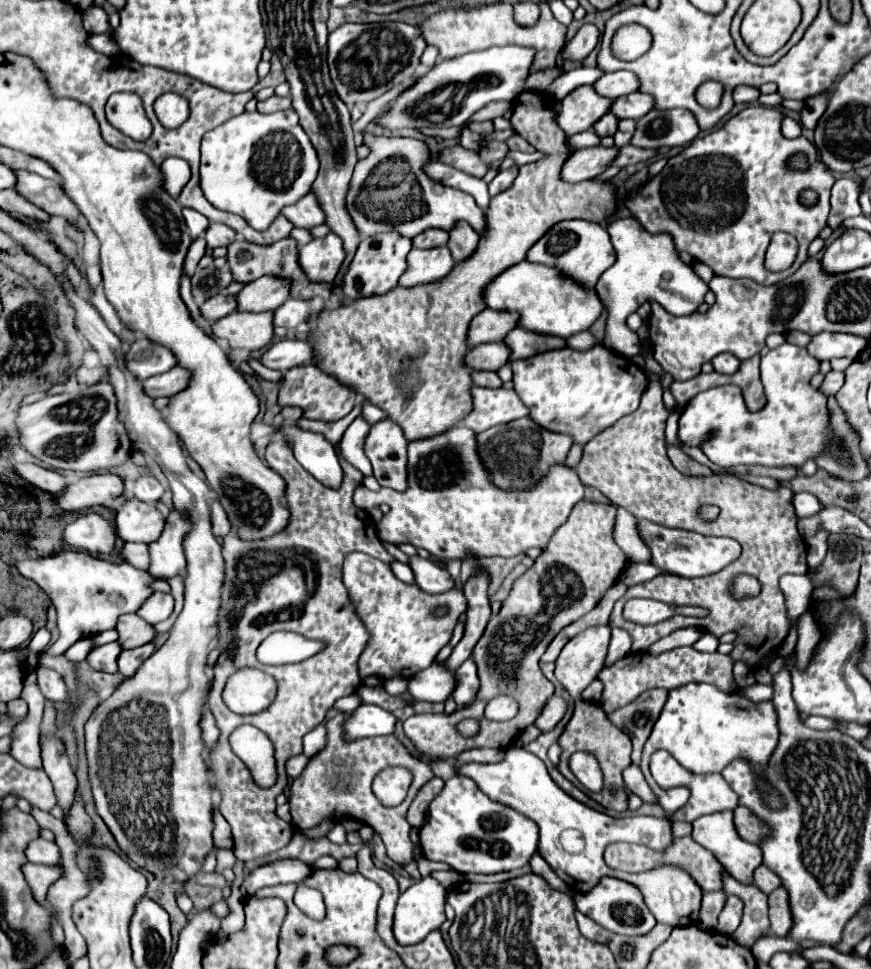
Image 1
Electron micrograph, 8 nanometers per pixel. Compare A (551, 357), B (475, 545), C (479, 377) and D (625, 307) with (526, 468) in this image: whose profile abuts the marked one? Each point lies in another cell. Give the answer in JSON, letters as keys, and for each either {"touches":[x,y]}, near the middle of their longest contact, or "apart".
{"A":{"touches":[551,430]},"B":{"touches":[508,489]},"C":"apart","D":"apart"}

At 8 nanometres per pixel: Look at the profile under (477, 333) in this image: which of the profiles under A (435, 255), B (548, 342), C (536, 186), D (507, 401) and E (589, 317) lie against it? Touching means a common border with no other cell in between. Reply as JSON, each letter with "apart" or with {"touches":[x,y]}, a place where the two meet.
{"A":"apart","B":{"touches":[508,332]},"C":{"touches":[468,327]},"D":"apart","E":{"touches":[506,310]}}

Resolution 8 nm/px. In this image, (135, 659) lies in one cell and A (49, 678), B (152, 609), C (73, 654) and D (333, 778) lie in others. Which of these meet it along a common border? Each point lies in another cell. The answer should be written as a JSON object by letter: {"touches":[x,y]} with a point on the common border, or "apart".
{"A":"apart","B":"apart","C":"apart","D":"apart"}

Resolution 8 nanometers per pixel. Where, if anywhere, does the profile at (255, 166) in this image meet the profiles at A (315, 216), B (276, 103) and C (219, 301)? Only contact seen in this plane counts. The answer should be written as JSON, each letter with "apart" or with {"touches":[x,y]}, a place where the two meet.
{"A":{"touches":[295,201]},"B":{"touches":[272,112]},"C":"apart"}

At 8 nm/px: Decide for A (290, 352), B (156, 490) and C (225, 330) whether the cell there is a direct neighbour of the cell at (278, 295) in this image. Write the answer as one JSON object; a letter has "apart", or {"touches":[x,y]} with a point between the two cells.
{"A":"apart","B":"apart","C":{"touches":[254,311]}}

